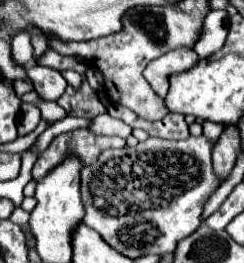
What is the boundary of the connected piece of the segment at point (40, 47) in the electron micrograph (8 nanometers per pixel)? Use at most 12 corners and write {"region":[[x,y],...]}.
{"region":[[37,27],[31,30],[33,60],[49,48],[46,37]]}

